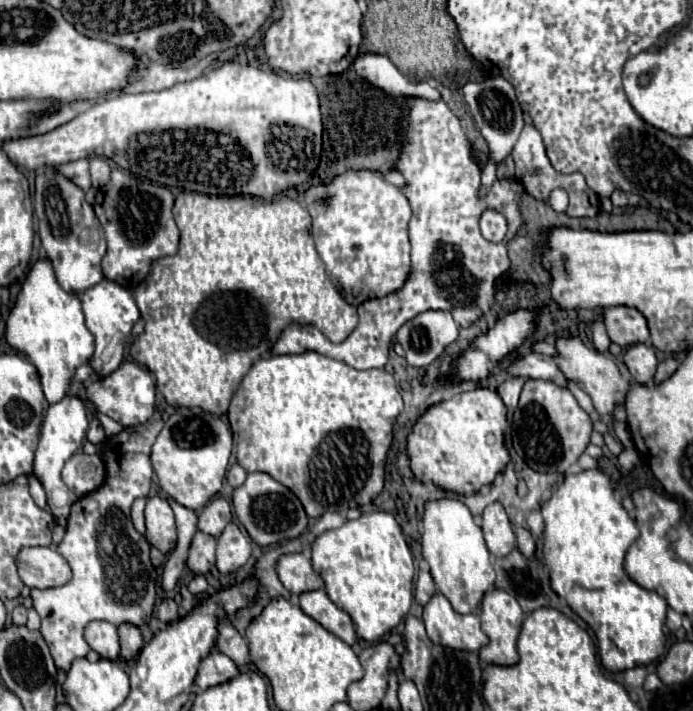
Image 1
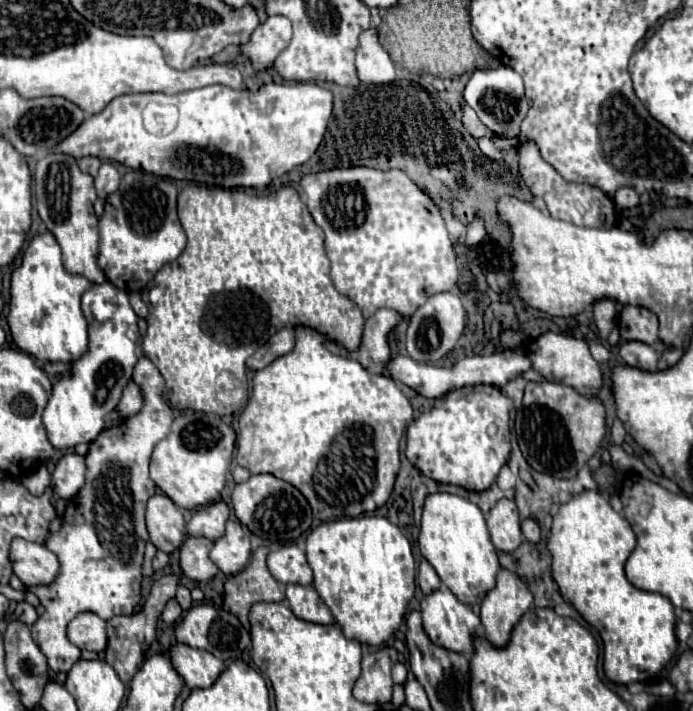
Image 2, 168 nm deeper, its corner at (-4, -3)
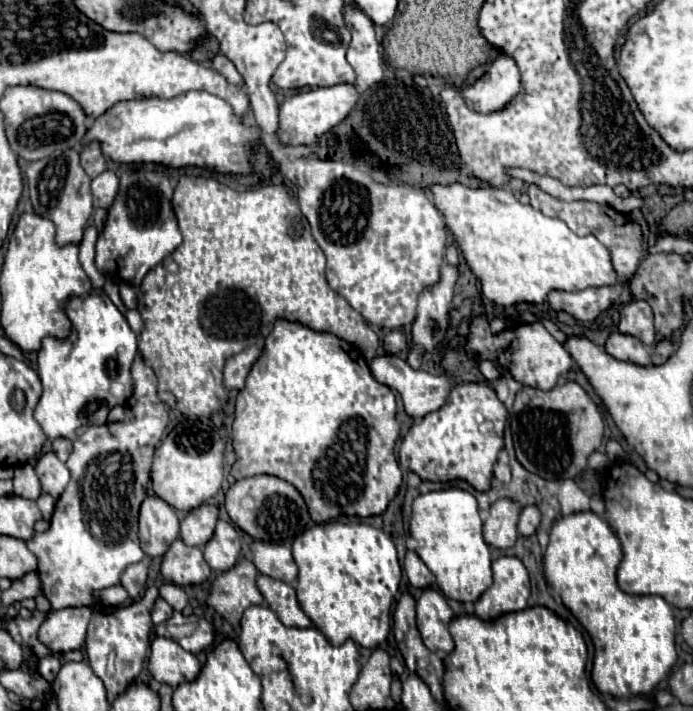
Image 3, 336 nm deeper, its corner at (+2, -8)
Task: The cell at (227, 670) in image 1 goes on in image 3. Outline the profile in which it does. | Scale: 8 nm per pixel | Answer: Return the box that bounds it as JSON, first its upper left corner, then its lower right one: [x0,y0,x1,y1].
[148,636,202,688]

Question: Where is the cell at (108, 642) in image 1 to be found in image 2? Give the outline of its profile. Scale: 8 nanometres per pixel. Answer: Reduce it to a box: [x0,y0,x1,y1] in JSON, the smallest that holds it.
[68,611,106,653]

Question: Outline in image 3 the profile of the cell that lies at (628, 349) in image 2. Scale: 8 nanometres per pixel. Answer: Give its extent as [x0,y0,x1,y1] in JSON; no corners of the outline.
[604,332,650,366]

